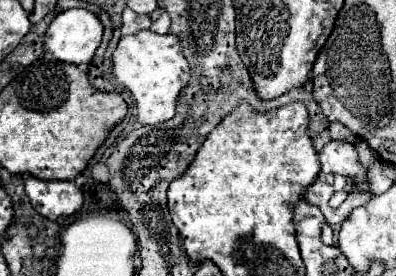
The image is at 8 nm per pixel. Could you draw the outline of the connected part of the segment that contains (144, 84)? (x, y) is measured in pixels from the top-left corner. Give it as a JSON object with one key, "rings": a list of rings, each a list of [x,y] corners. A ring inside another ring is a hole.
{"rings":[[[141,30],[133,36],[123,36],[113,52],[113,76],[135,96],[139,124],[159,124],[175,116],[175,104],[179,92],[189,84],[191,70],[181,54],[177,36],[155,34]]]}

